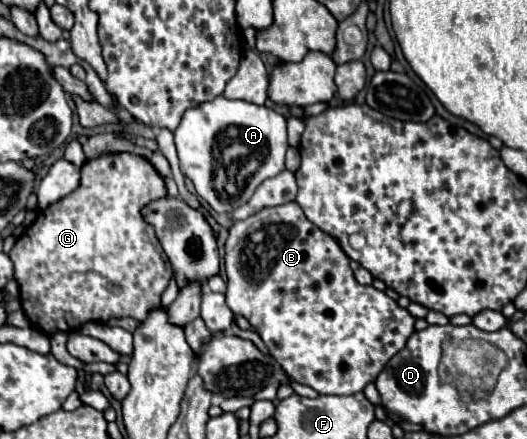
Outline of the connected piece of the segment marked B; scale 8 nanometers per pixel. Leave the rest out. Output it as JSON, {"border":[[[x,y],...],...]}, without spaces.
{"border":[[[293,201],[293,203],[285,203],[285,205],[277,205],[277,207],[267,207],[261,209],[259,213],[237,221],[231,225],[229,229],[229,237],[225,243],[225,271],[227,271],[227,305],[231,307],[233,313],[243,315],[251,327],[261,335],[261,339],[265,341],[265,345],[269,347],[269,353],[273,355],[273,359],[283,367],[283,371],[297,383],[309,385],[313,387],[317,393],[327,393],[327,395],[353,395],[365,389],[367,383],[373,383],[377,379],[377,375],[383,371],[383,367],[387,365],[387,361],[399,353],[407,339],[411,337],[411,333],[415,331],[415,317],[397,305],[397,301],[393,301],[391,297],[387,297],[383,291],[377,291],[373,285],[359,285],[357,279],[353,277],[353,271],[349,267],[349,257],[345,255],[345,251],[339,247],[339,243],[323,233],[321,229],[317,229],[301,211],[301,207]]]}

